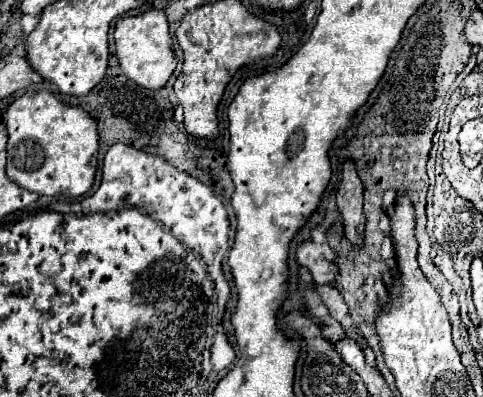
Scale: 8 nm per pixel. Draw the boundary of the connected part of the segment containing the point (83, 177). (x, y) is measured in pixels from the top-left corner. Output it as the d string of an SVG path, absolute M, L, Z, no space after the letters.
M48 90L26 92L6 112L8 176L30 192L76 200L84 196L98 170L98 126L78 106L68 106Z

